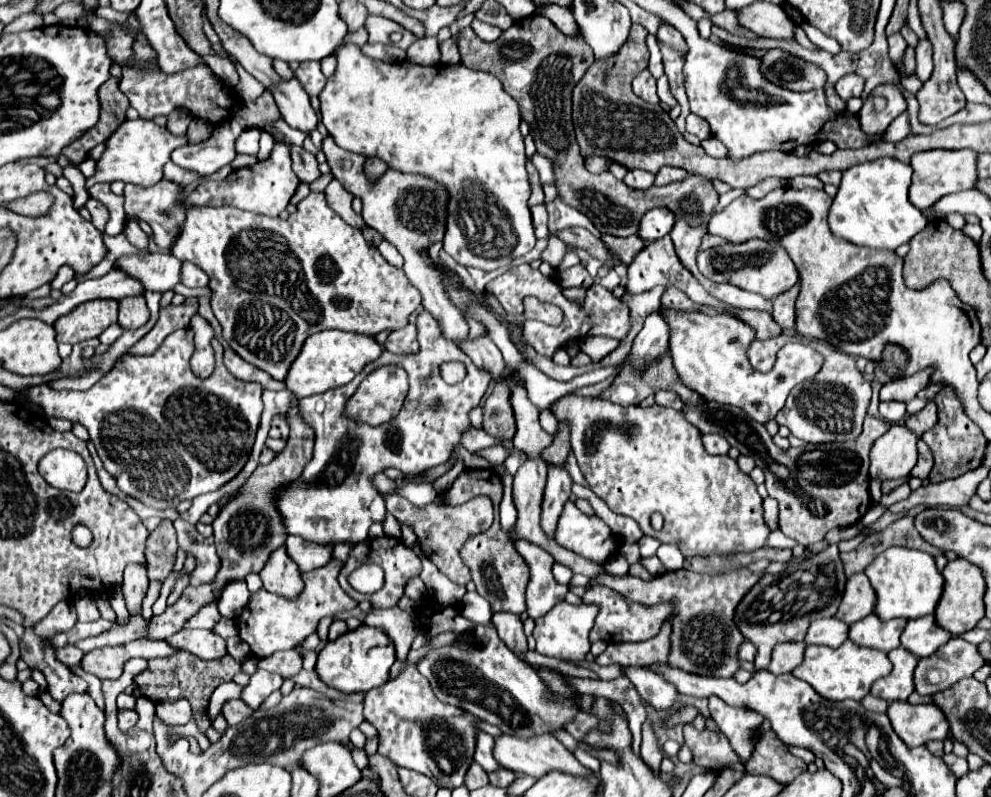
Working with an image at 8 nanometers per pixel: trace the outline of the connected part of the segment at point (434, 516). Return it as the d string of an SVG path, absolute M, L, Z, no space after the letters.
M383 494L383 498L385 498L385 504L387 504L387 512L391 516L395 516L399 520L399 524L405 524L405 526L413 528L419 546L423 548L427 558L439 568L439 572L445 574L451 582L455 582L459 586L465 586L471 580L471 574L459 558L459 548L469 536L485 532L491 526L491 522L493 522L491 500L487 496L475 496L461 506L437 506L437 504L431 502L423 508L417 508L407 498L397 496L397 494Z

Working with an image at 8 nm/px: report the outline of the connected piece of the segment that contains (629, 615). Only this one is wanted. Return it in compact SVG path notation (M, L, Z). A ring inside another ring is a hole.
M589 586L583 596L583 602L599 606L599 616L595 618L595 626L591 628L591 634L589 634L591 642L595 642L595 640L603 640L603 642L643 642L643 640L649 640L661 630L663 620L673 612L671 602L655 604L655 606L645 606L639 602L629 604L629 600L625 596L621 596L619 592L615 592L611 588L605 588L605 586Z

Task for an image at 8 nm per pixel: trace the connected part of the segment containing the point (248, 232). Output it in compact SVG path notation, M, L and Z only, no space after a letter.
M311 192L305 200L301 200L297 204L297 212L289 214L287 220L279 220L279 218L267 218L261 214L253 214L253 212L243 212L231 206L221 206L221 208L213 208L213 206L189 206L185 210L185 222L181 228L181 234L175 242L175 246L171 248L171 252L175 252L175 256L179 260L189 260L193 264L197 264L199 268L203 268L209 276L209 288L213 290L213 298L211 298L211 308L217 316L217 320L223 326L223 338L225 342L247 362L255 364L257 368L263 368L265 372L269 372L275 380L285 380L287 370L291 366L291 362L297 358L303 342L307 336L311 336L313 332L321 332L327 328L337 328L337 330L347 330L347 332L357 332L357 334L367 334L367 336L377 336L383 330L399 330L403 326L407 326L411 312L421 304L419 300L419 292L415 292L413 284L407 280L407 276L403 274L401 268L391 266L375 246L371 246L365 238L363 232L349 226L347 222L343 222L325 202L325 194L323 192Z

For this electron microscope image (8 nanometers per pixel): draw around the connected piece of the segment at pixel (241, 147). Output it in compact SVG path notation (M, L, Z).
M257 128L243 130L243 134L237 138L237 152L257 156L257 152L259 152L259 136L261 136L261 130L257 130Z

